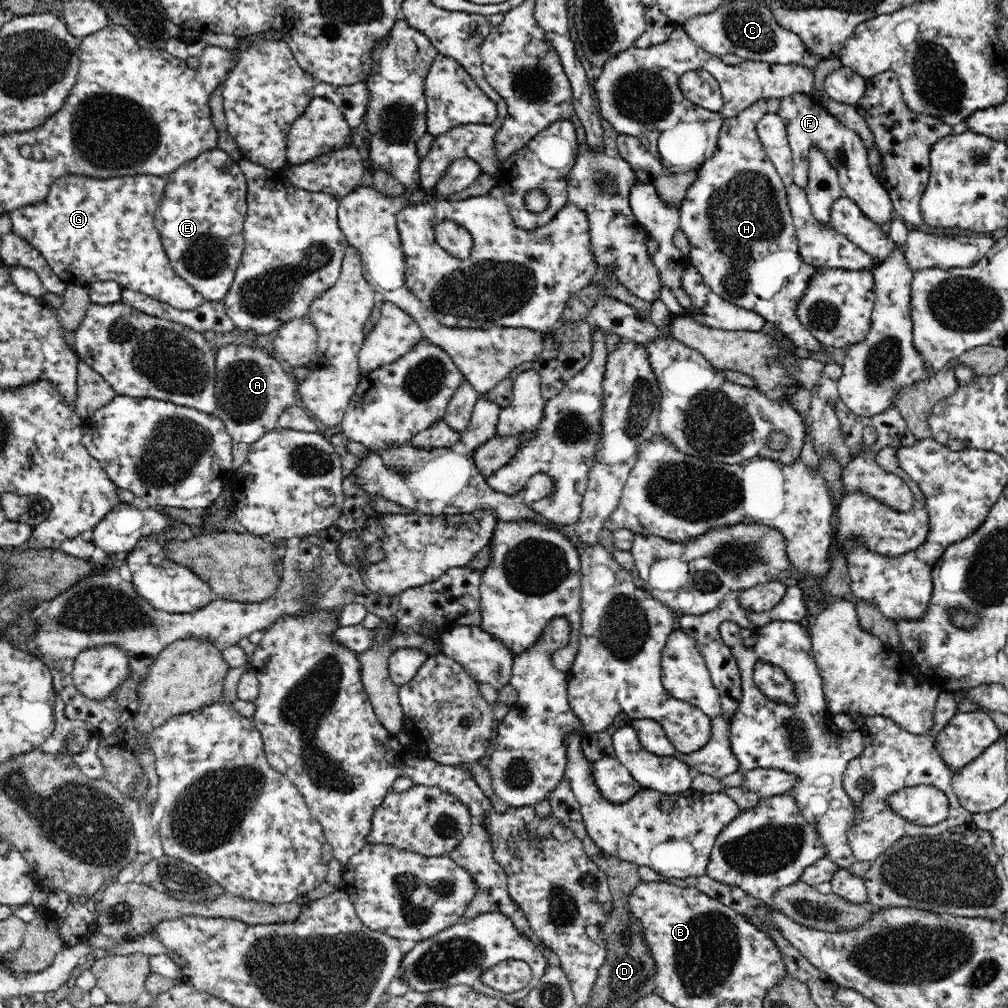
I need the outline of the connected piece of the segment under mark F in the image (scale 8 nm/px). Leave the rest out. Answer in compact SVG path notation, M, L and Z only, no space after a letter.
M794 93L780 99L777 115L782 117L787 130L794 165L793 180L796 185L801 188L807 186L809 182L808 153L812 147L818 147L838 171L844 196L855 201L860 210L879 226L892 220L892 199L879 178L872 173L870 163L868 163L868 149L856 131L844 126L827 111L820 101L815 100L808 93Z

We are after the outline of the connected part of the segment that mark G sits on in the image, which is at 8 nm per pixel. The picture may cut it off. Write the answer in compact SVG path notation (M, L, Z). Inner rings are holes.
M68 174L52 183L43 201L9 213L11 232L40 252L52 272L66 285L88 287L94 282L115 280L122 289L142 292L178 310L194 310L204 304L204 297L175 273L155 227L155 212L164 196L165 183L164 177L153 175L96 179Z

